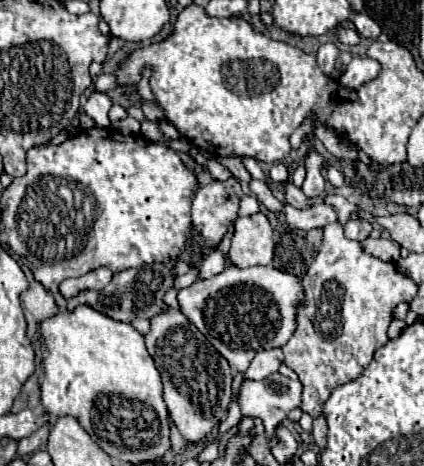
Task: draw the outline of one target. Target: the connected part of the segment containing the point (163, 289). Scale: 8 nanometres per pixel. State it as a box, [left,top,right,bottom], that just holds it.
[68,260,190,322]

